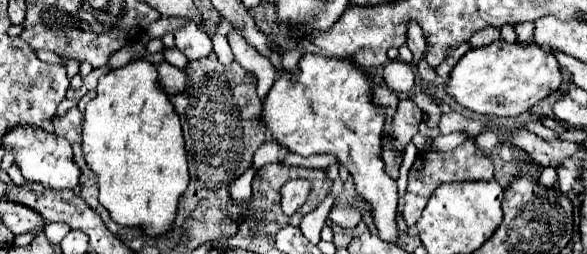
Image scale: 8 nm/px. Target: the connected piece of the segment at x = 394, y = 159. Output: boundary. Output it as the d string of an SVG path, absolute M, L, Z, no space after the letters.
M384 150L384 152L382 152L382 160L384 160L384 164L386 164L388 174L396 180L396 178L398 178L398 168L400 168L400 164L402 164L400 154L396 154L396 152L392 152L392 150Z

